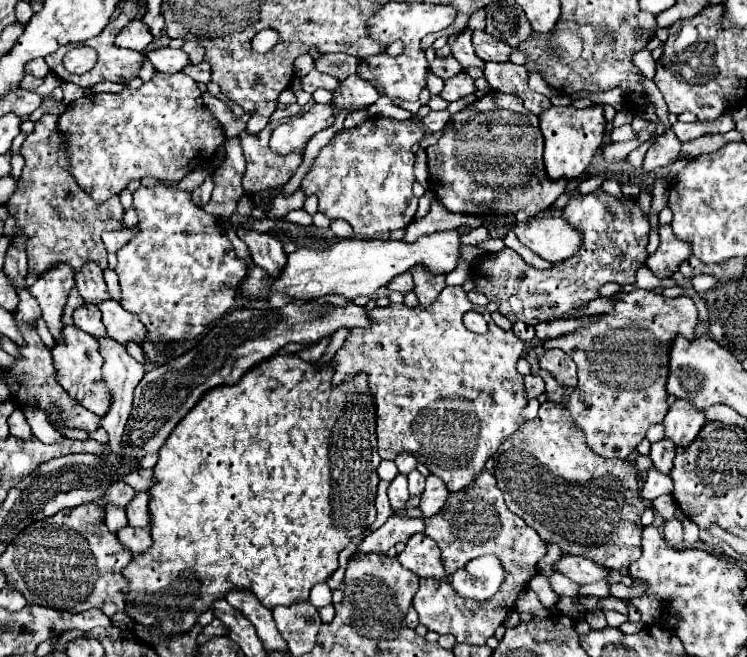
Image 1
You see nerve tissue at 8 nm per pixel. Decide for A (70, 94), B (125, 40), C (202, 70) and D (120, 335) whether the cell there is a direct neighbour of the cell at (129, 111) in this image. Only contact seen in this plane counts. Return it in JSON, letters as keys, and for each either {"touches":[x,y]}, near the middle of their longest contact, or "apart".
{"A":{"touches":[78,98]},"B":"apart","C":{"touches":[190,77]},"D":"apart"}

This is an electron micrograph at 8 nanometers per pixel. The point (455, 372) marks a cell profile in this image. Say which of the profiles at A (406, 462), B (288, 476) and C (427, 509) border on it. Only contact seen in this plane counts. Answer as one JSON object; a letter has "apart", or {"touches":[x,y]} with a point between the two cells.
{"A":{"touches":[407,452]},"B":{"touches":[372,399]},"C":{"touches":[441,480]}}

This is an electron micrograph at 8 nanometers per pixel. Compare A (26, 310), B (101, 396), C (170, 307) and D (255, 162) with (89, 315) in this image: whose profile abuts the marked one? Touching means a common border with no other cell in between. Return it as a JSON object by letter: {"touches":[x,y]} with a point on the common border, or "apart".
{"A":"apart","B":{"touches":[84,330]},"C":"apart","D":"apart"}

